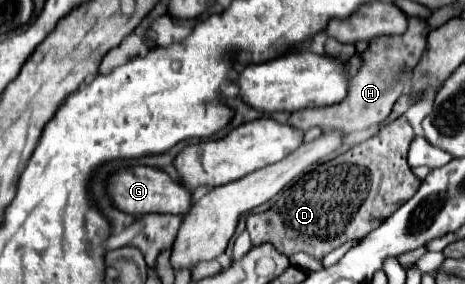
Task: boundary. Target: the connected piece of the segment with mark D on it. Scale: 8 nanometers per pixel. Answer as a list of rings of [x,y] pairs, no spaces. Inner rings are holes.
[[[400,116],[386,124],[376,136],[304,174],[278,196],[270,210],[248,216],[246,230],[252,236],[252,244],[270,242],[288,256],[308,252],[316,258],[324,258],[340,244],[368,236],[382,220],[410,200],[420,186],[420,180],[406,162],[412,138],[414,132],[408,120]]]

